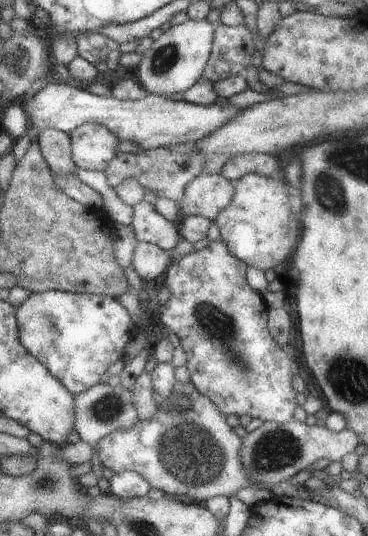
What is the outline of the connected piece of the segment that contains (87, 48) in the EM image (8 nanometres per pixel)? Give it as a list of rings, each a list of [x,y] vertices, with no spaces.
[[[94,33],[73,34],[77,45],[77,56],[92,63],[99,73],[113,70],[117,66],[119,55],[118,44]]]

